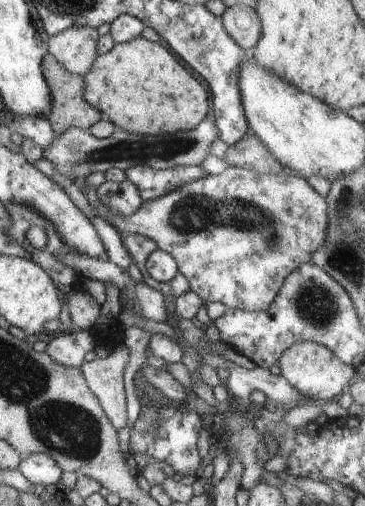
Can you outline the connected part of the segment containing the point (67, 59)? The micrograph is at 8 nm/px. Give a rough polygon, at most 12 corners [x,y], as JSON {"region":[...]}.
{"region":[[70,27],[48,39],[66,71],[90,73],[99,34]]}

